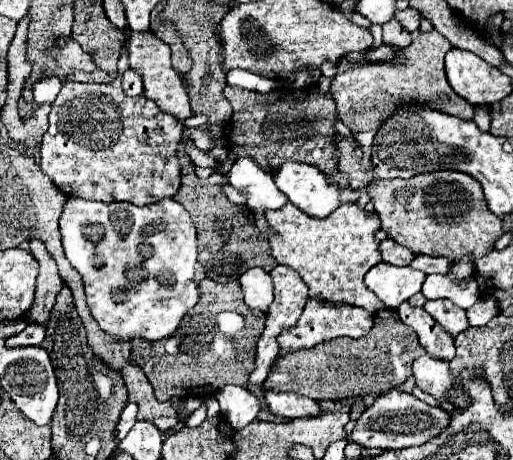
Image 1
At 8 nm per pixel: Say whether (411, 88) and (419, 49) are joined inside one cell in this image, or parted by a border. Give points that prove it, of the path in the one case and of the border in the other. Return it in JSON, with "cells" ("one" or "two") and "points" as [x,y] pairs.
{"cells":"one","points":[[413,69]]}

